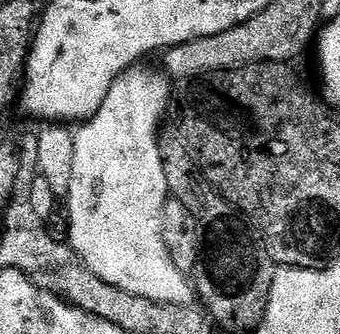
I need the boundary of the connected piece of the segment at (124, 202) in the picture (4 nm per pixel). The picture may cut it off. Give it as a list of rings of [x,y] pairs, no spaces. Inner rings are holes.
[[[136,66],[122,72],[113,82],[113,86],[109,86],[109,94],[105,94],[105,102],[101,102],[101,110],[97,110],[97,114],[93,114],[90,120],[80,123],[78,125],[79,130],[77,129],[74,133],[73,176],[70,179],[69,190],[65,197],[65,203],[67,203],[67,228],[71,231],[71,237],[69,237],[71,247],[79,255],[80,260],[87,265],[89,271],[97,274],[97,278],[101,278],[105,282],[109,282],[109,286],[117,286],[129,294],[144,296],[162,304],[171,304],[174,300],[187,300],[188,289],[193,285],[192,281],[174,266],[173,259],[170,258],[169,251],[162,240],[162,210],[167,204],[169,193],[167,191],[167,179],[165,178],[165,166],[161,166],[161,150],[159,149],[161,129],[159,129],[159,123],[162,122],[163,115],[167,112],[167,104],[169,108],[169,101],[173,96],[173,88],[169,83],[168,77],[162,71],[150,72],[149,69],[143,67]]]

